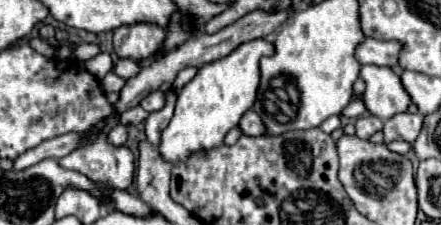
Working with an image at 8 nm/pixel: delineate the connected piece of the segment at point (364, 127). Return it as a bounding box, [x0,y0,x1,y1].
[355,115,383,139]

